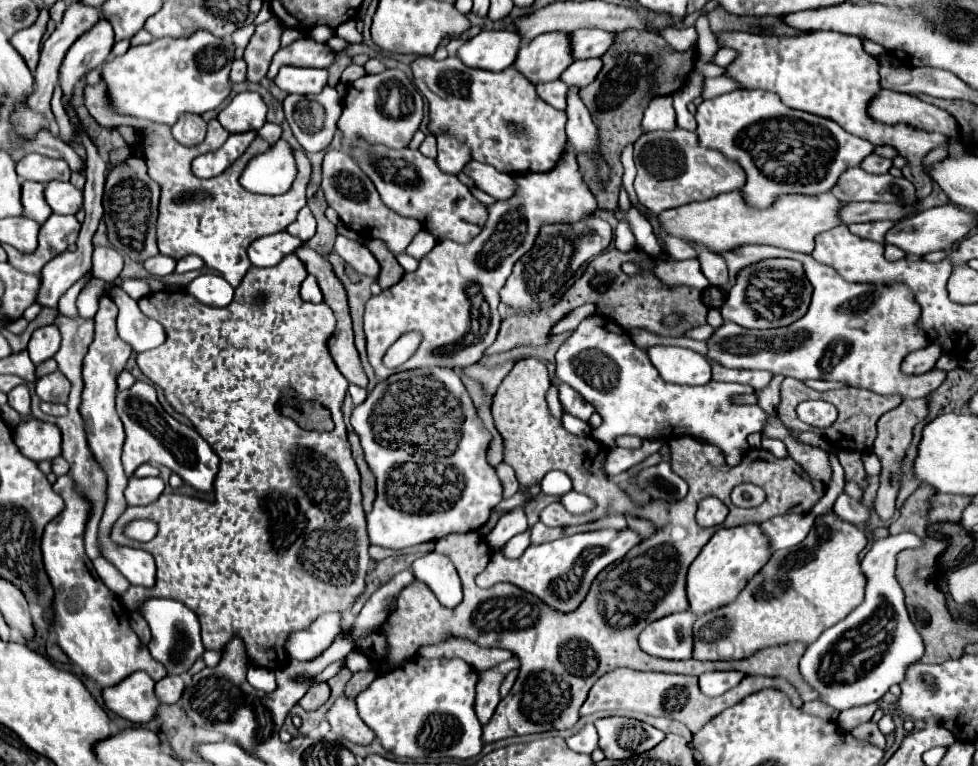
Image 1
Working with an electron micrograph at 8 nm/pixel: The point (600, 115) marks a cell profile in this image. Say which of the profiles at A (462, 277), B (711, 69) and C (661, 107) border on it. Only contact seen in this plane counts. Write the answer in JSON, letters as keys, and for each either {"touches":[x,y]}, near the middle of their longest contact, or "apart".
{"A":{"touches":[578,168]},"B":{"touches":[694,63]},"C":{"touches":[646,107]}}

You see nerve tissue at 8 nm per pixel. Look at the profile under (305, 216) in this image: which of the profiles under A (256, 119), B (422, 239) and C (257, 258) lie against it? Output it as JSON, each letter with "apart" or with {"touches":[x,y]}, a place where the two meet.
{"A":"apart","B":"apart","C":{"touches":[294,236]}}

